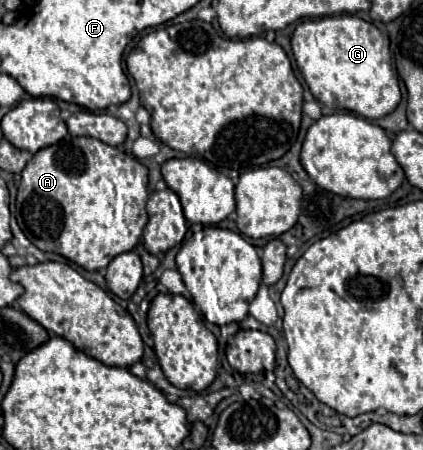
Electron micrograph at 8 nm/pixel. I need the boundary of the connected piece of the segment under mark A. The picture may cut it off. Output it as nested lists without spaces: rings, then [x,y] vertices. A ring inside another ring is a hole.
[[[65,137],[45,149],[39,149],[21,171],[17,189],[17,215],[25,237],[41,251],[57,253],[75,265],[97,271],[105,269],[109,261],[125,251],[135,249],[147,225],[147,167],[129,157],[121,147],[111,147],[91,137]]]

